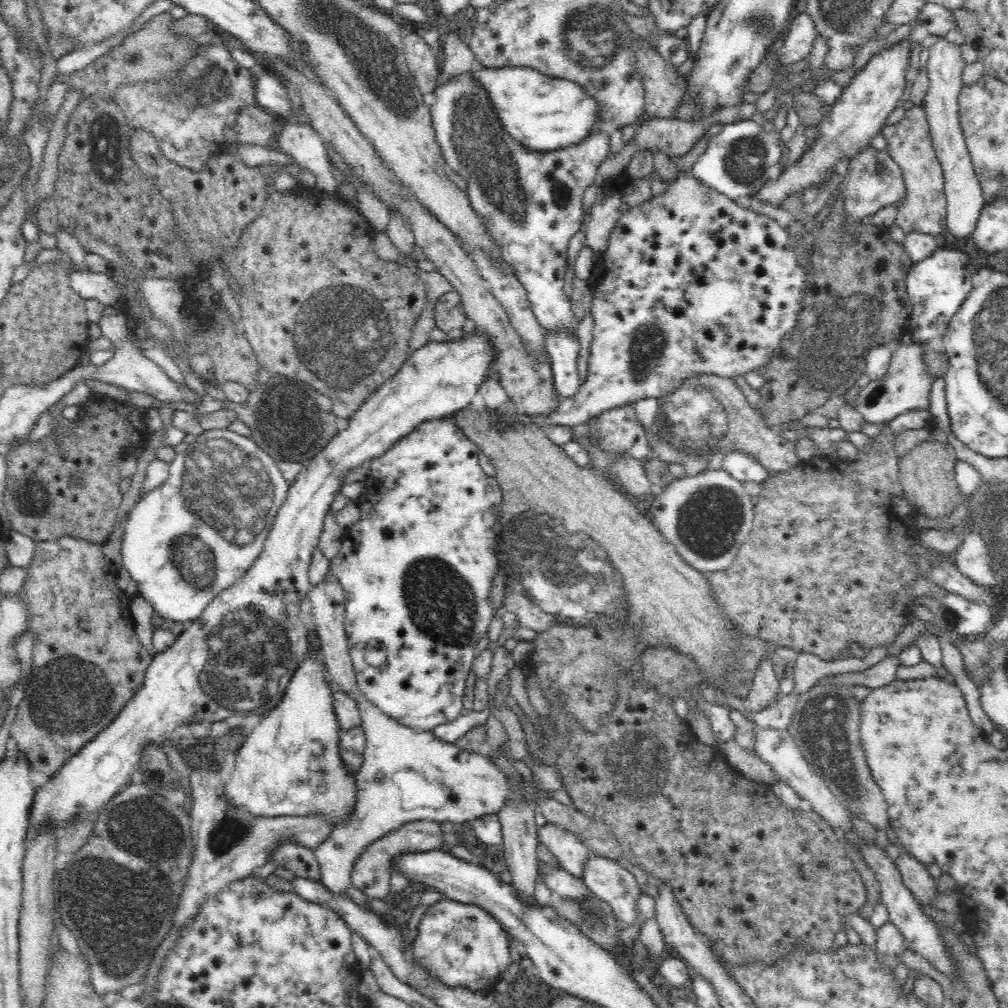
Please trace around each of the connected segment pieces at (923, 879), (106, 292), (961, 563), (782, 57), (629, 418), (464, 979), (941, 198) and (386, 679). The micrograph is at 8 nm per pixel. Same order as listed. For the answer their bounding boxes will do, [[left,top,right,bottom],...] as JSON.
[[896,851,938,906],[69,271,122,308],[954,530,994,587],[773,12,819,66],[589,404,651,462],[412,898,511,992],[880,70,947,236],[330,417,503,731]]

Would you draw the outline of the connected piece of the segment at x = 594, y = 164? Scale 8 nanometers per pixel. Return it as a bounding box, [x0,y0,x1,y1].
[430,78,610,334]

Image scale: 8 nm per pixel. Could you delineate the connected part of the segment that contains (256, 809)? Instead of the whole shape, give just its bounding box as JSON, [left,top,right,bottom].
[224,648,356,826]

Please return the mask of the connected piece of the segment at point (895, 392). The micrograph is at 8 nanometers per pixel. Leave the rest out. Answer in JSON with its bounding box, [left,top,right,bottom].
[856,329,936,424]

